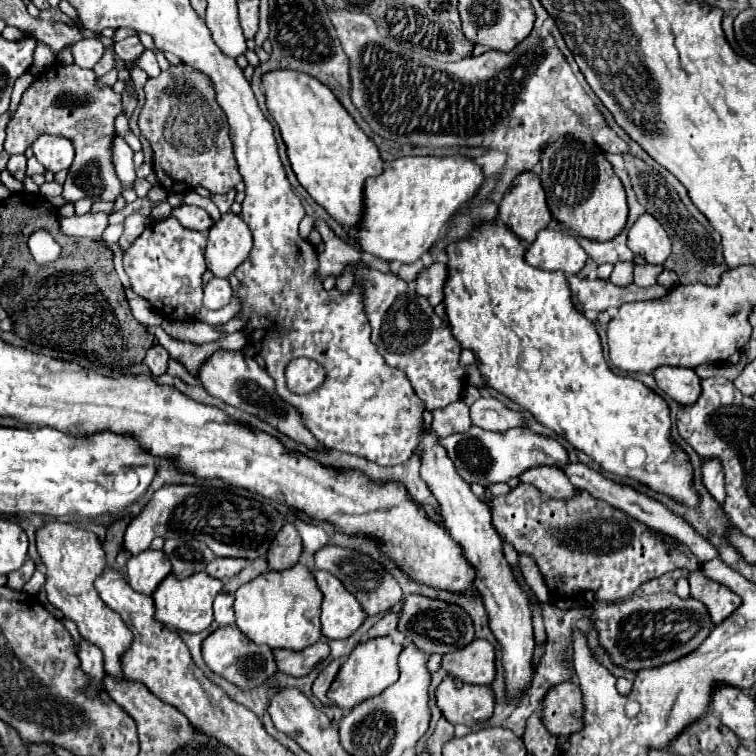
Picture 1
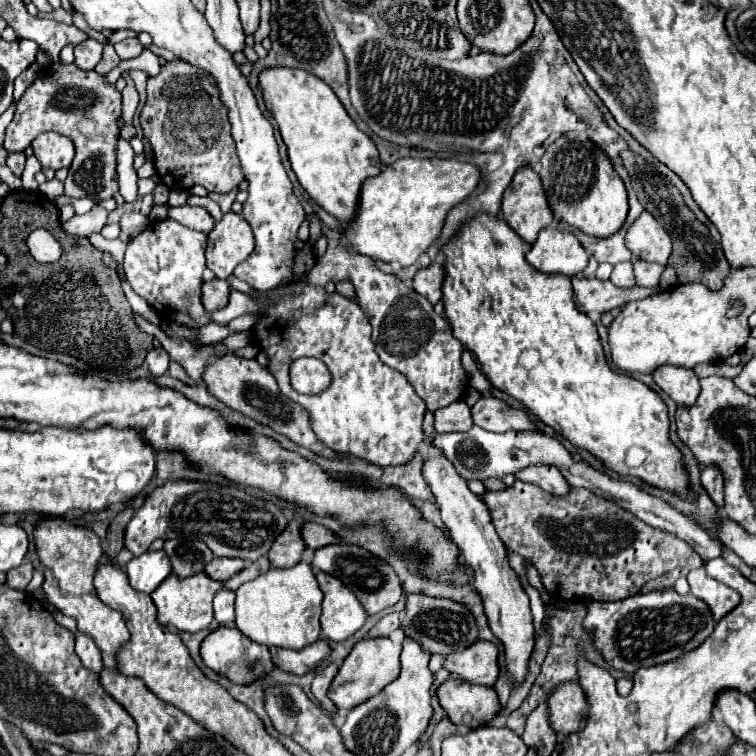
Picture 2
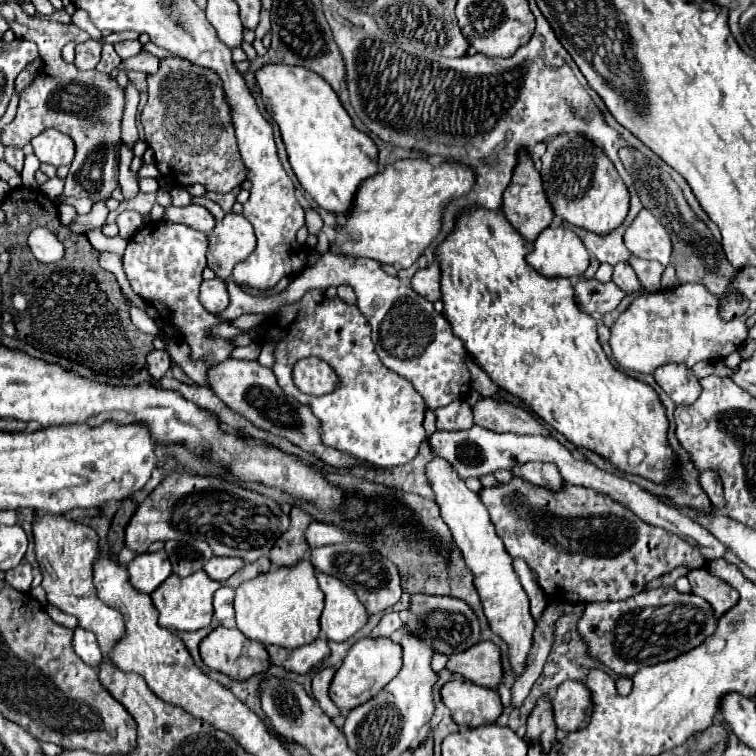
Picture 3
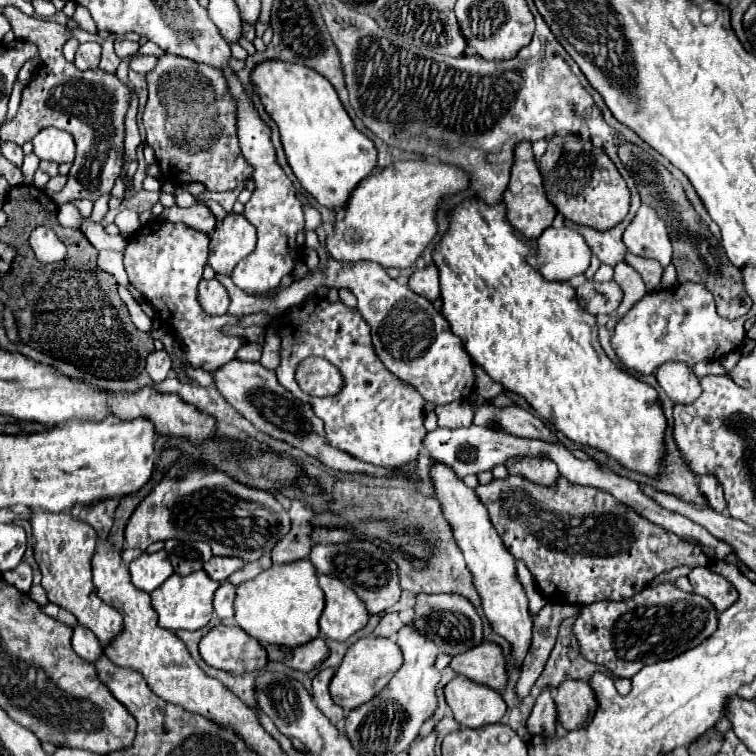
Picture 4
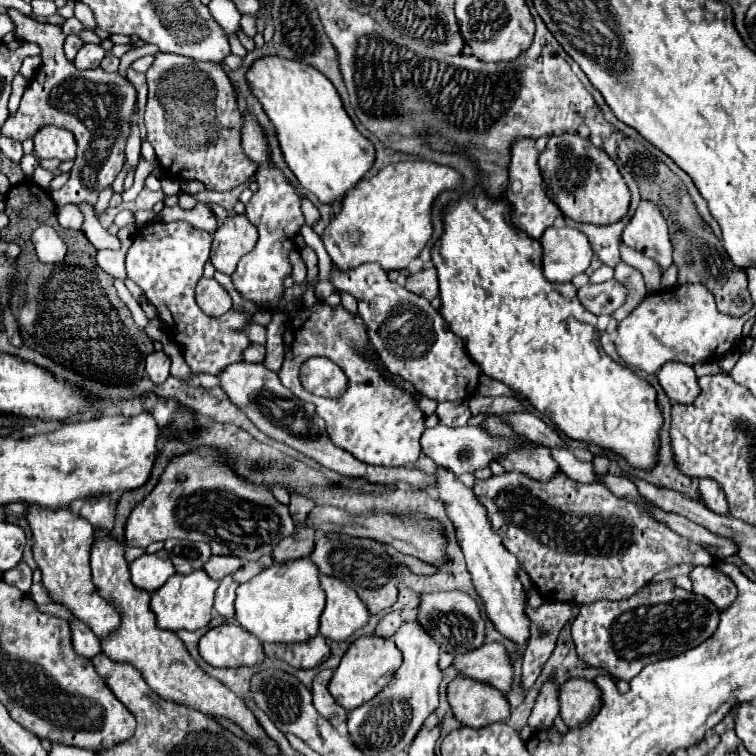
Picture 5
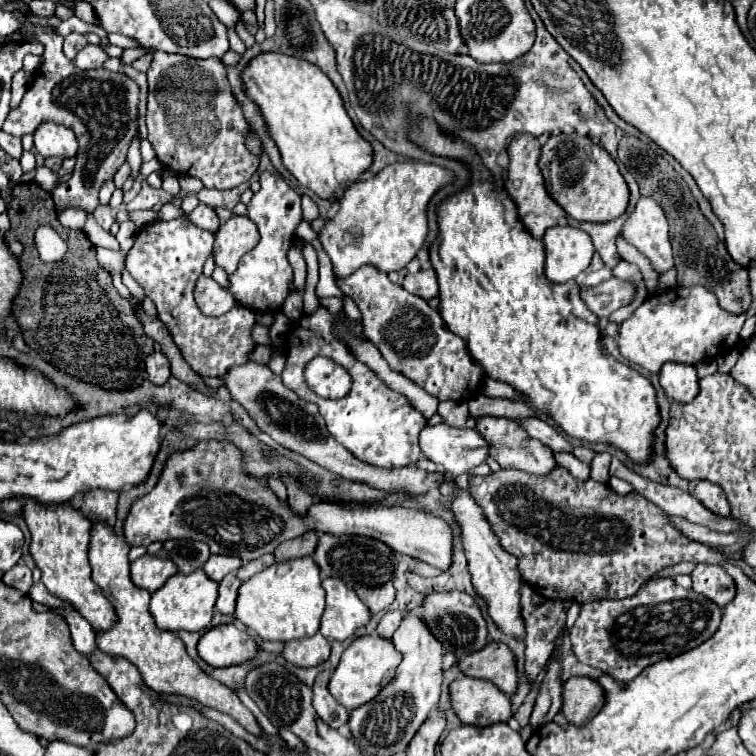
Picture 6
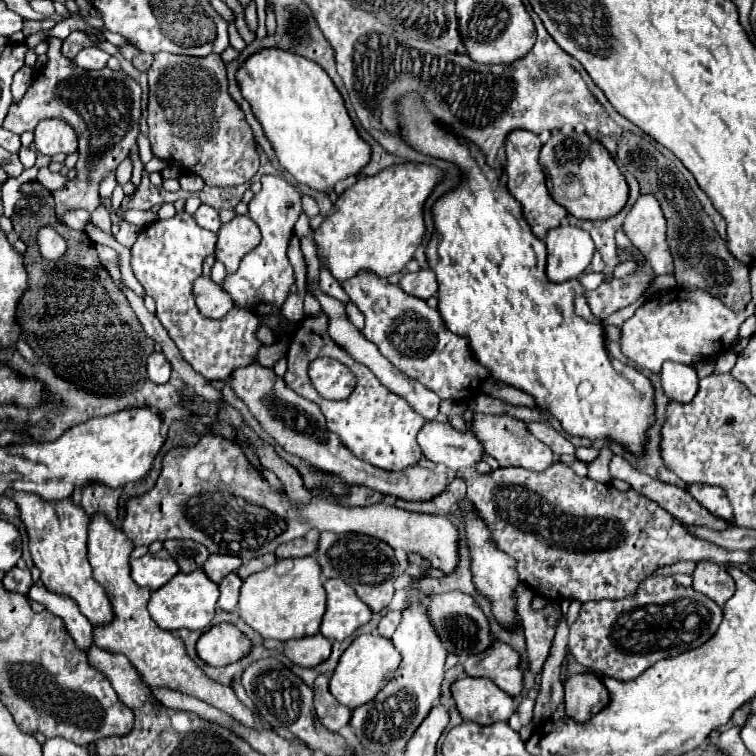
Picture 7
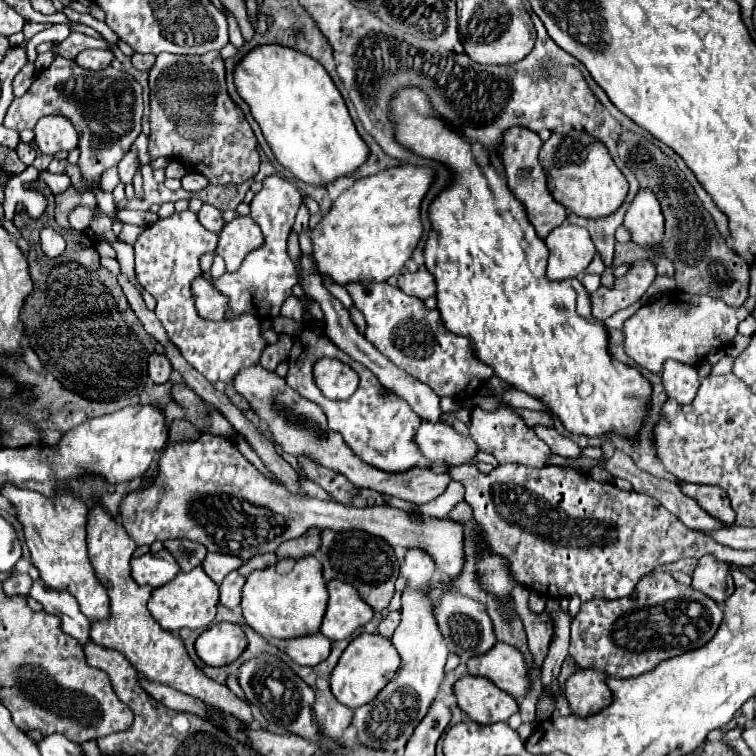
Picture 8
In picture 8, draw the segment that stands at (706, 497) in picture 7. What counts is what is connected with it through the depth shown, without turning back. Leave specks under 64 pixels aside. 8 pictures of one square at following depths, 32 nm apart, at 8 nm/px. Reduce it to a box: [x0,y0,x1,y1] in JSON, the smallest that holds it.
[682,482,736,528]

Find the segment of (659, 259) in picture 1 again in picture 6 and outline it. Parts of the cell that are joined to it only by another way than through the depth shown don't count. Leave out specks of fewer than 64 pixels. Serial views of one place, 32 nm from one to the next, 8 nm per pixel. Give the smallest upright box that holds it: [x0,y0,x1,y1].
[622,196,674,274]

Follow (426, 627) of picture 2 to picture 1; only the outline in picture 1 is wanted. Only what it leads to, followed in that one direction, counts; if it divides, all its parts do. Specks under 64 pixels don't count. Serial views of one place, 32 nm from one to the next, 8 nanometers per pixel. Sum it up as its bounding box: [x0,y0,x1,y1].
[398,594,476,654]

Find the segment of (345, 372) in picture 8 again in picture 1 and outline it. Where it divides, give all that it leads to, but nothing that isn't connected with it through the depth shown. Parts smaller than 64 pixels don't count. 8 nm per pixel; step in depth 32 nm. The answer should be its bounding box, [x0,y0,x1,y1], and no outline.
[286,358,326,394]

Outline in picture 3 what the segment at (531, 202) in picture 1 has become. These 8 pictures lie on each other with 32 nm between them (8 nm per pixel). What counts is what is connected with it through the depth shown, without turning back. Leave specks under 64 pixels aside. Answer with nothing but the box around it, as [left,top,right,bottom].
[504,152,554,242]

